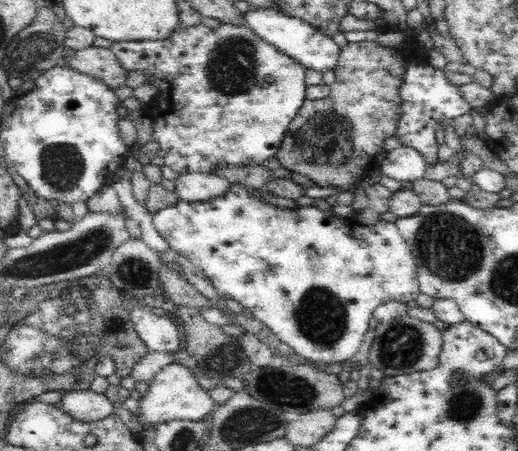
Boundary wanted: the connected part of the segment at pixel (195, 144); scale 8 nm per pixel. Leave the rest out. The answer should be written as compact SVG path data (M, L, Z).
M198 22L194 24L192 27L185 27L185 28L176 28L166 39L161 40L144 40L144 41L128 41L128 40L122 40L119 42L113 42L112 45L109 47L113 52L114 55L117 57L117 62L120 63L120 65L126 70L126 71L148 71L150 78L148 79L147 83L153 83L156 85L156 89L158 89L158 92L156 93L156 96L153 98L153 100L145 106L145 114L149 116L149 118L152 120L152 140L158 141L160 144L160 147L162 150L166 151L166 155L164 155L164 166L168 166L174 170L179 175L185 175L190 173L208 173L208 174L215 174L215 170L217 168L220 168L221 166L226 167L245 167L245 166L256 166L256 165L262 165L264 166L264 162L268 159L268 157L273 157L278 154L278 151L280 149L280 145L282 145L282 140L284 139L284 136L286 135L286 132L288 131L289 123L294 119L294 116L296 115L296 112L300 109L300 106L304 103L304 100L306 99L306 68L304 66L300 65L300 62L294 60L292 56L288 56L284 54L284 52L280 52L278 48L274 47L271 43L266 42L266 40L260 38L256 32L254 32L253 29L250 29L248 26L236 26L236 24L219 24L219 27L217 28L210 28L207 27L206 24L202 22Z

